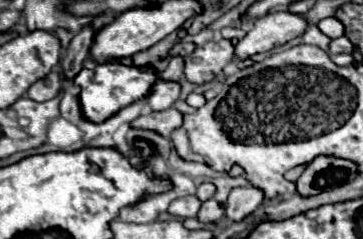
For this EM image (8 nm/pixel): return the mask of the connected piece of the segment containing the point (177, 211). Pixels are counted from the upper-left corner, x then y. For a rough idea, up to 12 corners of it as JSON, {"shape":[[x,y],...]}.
{"shape":[[183,196],[169,204],[167,212],[177,218],[195,218],[201,202]]}

